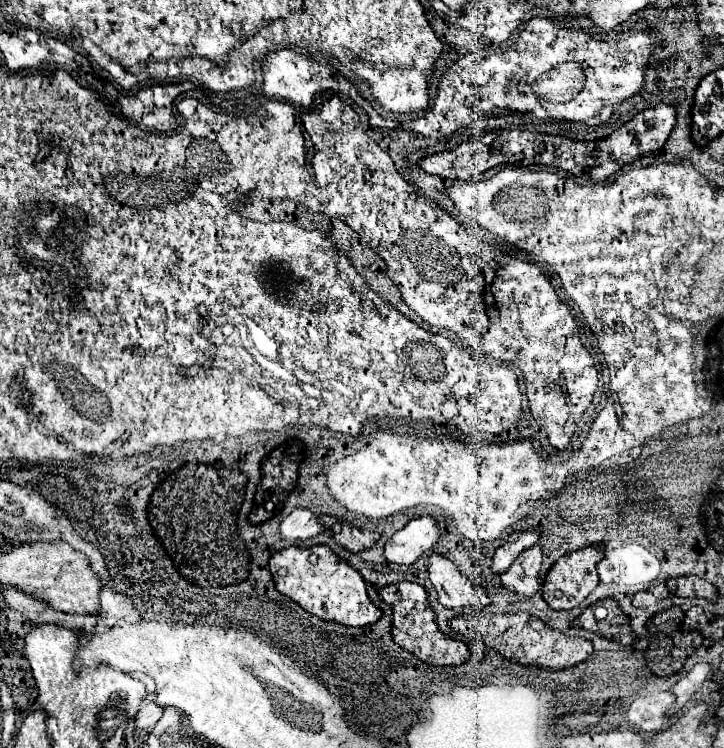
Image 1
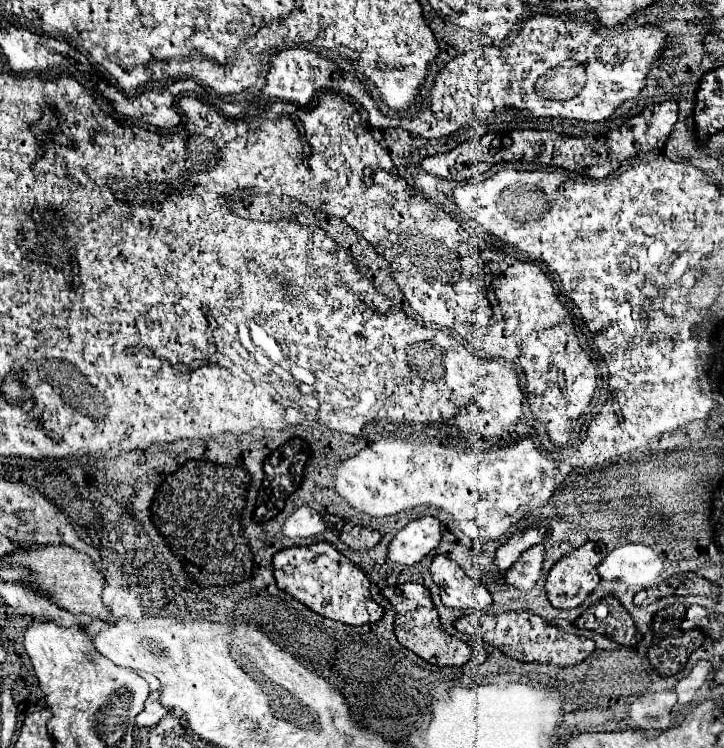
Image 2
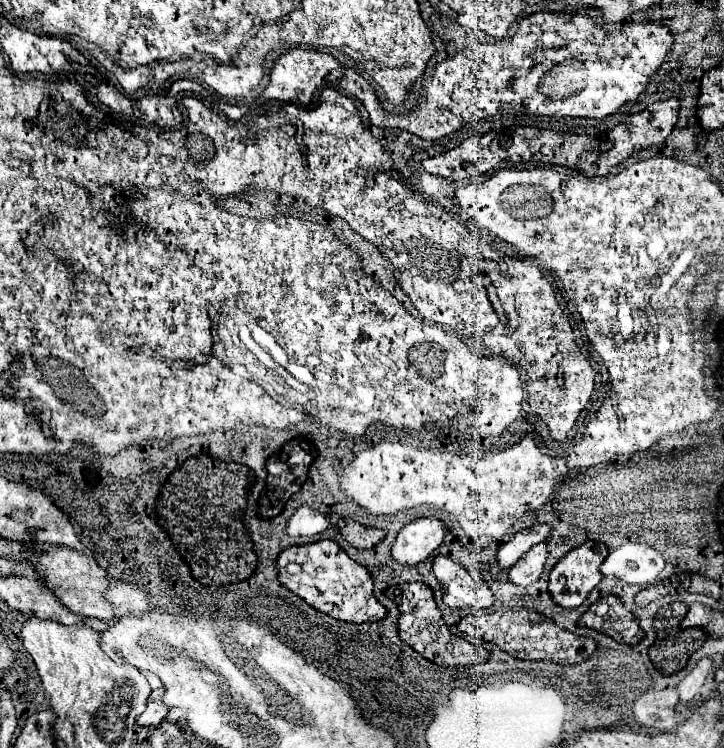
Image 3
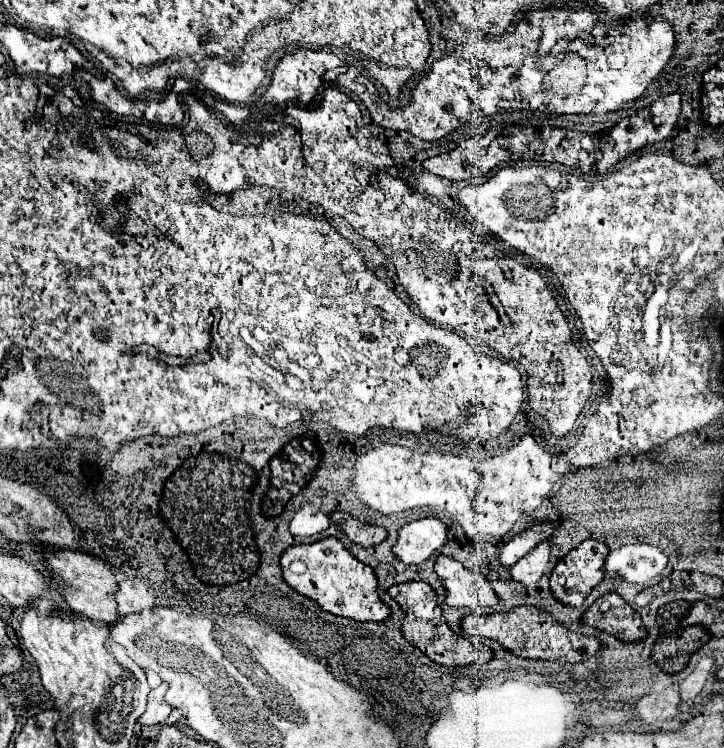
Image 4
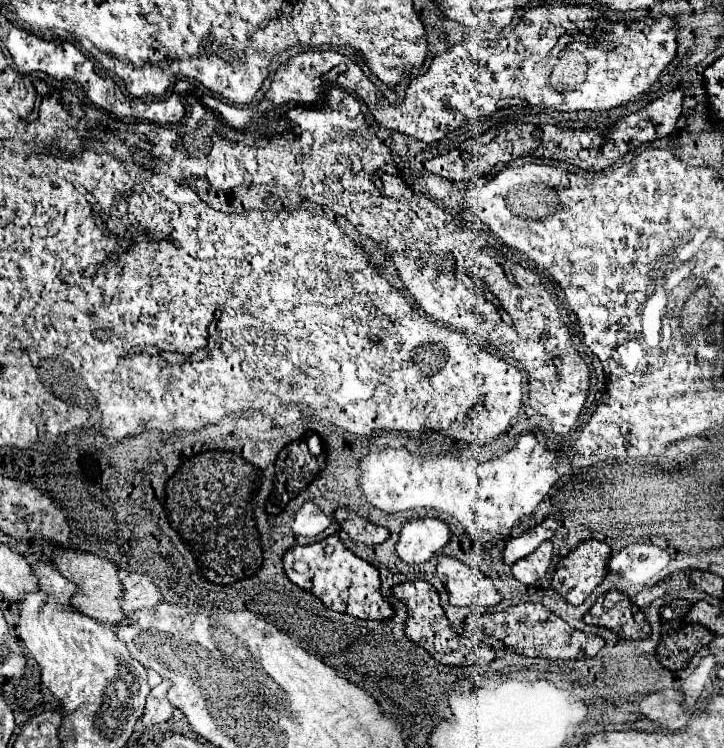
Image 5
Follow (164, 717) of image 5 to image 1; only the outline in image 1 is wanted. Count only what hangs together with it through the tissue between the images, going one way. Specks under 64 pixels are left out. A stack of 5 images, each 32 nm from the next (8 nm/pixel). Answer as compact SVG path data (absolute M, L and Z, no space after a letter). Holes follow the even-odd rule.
M148 694L146 700L140 704L140 710L136 714L136 728L152 728L160 718L162 718L162 712L164 708L156 704L156 694Z

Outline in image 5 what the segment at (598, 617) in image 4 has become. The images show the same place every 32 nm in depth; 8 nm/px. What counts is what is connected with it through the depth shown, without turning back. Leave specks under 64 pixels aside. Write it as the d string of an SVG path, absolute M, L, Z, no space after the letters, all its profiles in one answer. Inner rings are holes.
M610 590L600 596L598 602L584 616L584 622L594 626L606 626L626 640L650 636L650 624L646 622L646 614L638 606L634 606L626 594L618 590Z

